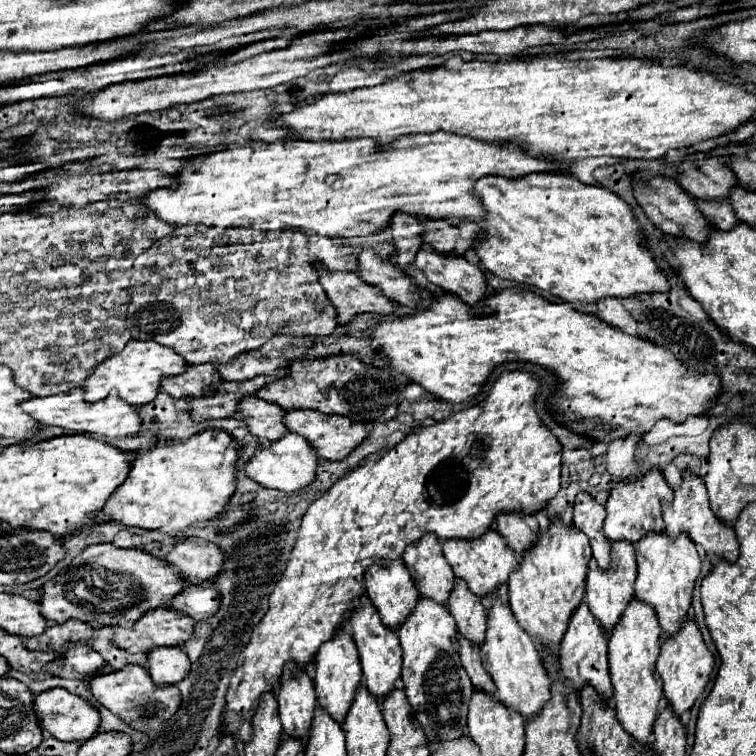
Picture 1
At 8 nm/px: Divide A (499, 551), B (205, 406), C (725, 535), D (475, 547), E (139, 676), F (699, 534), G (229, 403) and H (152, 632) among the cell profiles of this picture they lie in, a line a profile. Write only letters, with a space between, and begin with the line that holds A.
A D
B G
C F
E
H

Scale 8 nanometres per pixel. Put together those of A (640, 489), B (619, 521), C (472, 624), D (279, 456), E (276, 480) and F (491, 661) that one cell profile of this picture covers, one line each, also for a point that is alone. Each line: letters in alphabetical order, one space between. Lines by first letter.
A B
C
D E
F

